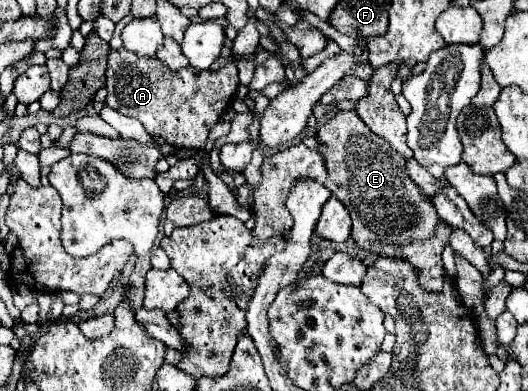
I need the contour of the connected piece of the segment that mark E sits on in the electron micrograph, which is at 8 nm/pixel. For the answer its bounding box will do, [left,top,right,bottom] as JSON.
[318,112,450,290]

